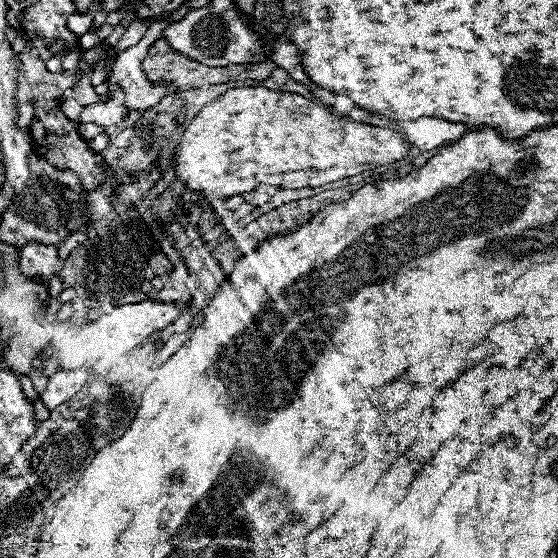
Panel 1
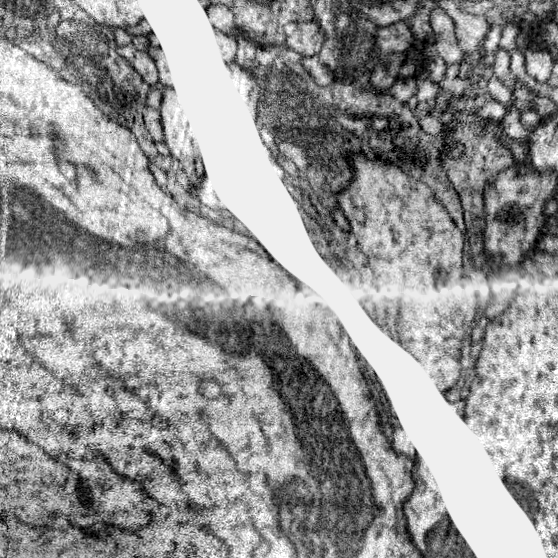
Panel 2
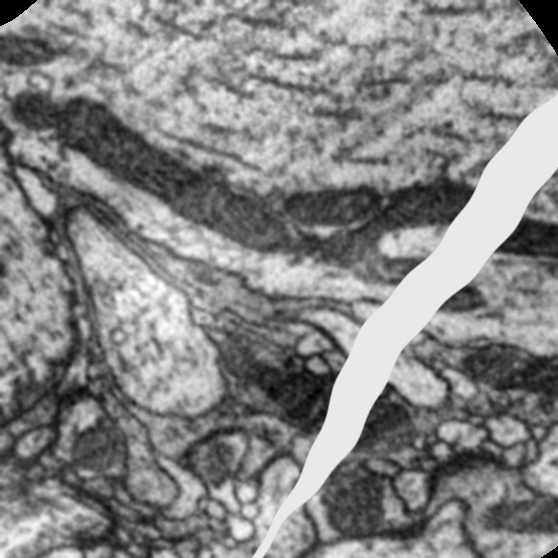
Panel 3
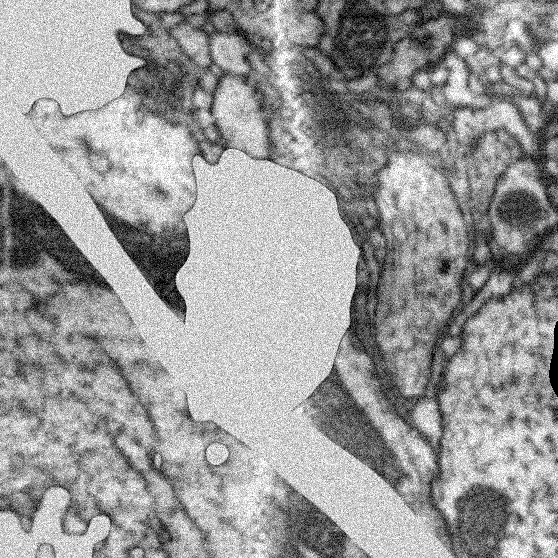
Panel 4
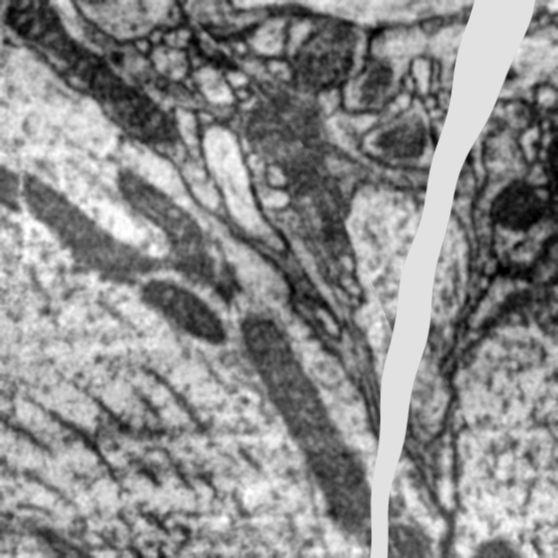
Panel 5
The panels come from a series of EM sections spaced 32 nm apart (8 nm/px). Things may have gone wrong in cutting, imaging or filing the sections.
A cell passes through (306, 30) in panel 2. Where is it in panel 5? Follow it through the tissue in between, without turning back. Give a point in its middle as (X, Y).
(267, 40)

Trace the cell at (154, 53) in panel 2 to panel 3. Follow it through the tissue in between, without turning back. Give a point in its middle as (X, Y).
(464, 437)

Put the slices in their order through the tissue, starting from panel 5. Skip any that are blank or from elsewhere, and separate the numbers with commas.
5, 3, 1, 4, 2

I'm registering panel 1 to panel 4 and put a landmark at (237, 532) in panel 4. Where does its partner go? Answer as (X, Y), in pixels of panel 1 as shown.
(490, 296)

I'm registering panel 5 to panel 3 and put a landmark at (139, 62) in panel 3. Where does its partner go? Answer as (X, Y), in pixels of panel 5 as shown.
(263, 534)

